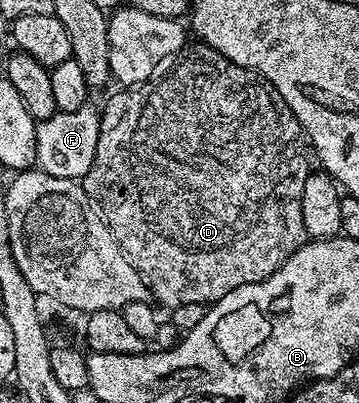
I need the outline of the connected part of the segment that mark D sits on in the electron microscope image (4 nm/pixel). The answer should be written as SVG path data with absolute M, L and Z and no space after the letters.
M201 48L198 54L188 54L180 59L182 62L166 78L158 77L152 84L122 89L122 94L117 94L110 100L109 107L101 114L101 135L95 160L85 174L83 185L85 198L96 207L102 220L108 224L129 263L148 283L150 293L155 298L157 296L165 306L204 307L218 302L223 296L227 296L227 292L235 292L235 288L243 288L243 284L267 280L302 246L306 233L300 198L311 167L305 159L307 142L299 120L291 112L291 108L287 108L283 96L279 96L270 82L245 66L235 65L217 50Z

